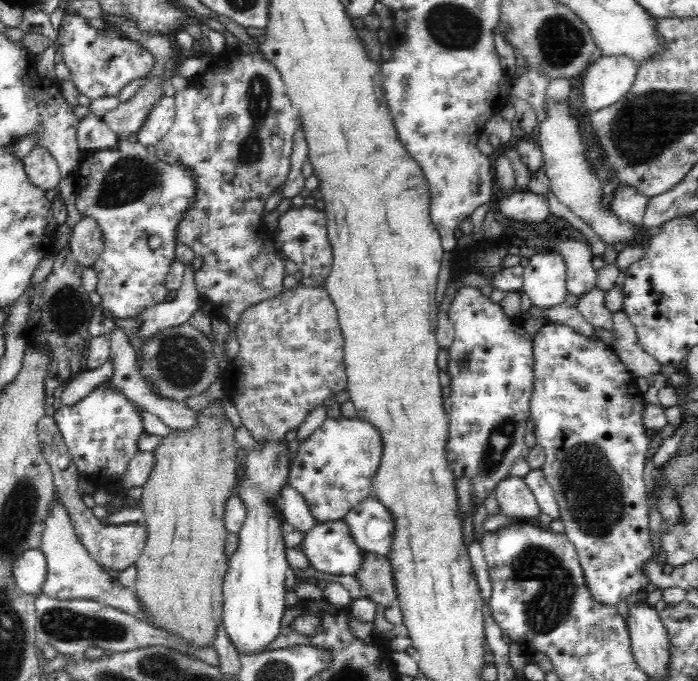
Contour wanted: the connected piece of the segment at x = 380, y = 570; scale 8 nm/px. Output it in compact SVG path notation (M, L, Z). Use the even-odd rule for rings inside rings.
M360 550L362 564L353 576L365 592L365 597L385 607L397 604L394 591L394 577L390 561L384 556Z

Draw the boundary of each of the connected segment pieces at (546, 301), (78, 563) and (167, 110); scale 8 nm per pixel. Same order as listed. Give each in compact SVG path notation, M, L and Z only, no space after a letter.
M549 249L536 252L523 268L523 291L538 308L552 308L565 300L568 278L564 257Z
M54 495L47 520L44 520L44 531L40 536L38 549L44 553L44 559L46 559L46 580L40 588L40 593L56 600L95 600L137 618L142 614L142 607L136 599L134 588L124 588L90 556L86 547L76 536L66 507L60 498L54 499Z
M162 94L154 106L148 110L146 120L138 128L135 140L149 148L166 136L175 121L175 100L173 96Z

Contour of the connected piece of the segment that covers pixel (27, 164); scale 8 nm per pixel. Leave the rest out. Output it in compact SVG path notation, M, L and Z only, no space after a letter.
M33 148L24 156L22 161L32 184L44 191L57 188L61 174L59 173L57 160L49 154L47 148Z

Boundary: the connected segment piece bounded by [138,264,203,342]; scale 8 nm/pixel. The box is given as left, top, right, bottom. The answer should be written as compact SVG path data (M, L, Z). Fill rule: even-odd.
M191 264L185 266L183 284L178 288L173 301L162 301L155 305L144 308L138 315L138 320L143 320L140 328L140 338L146 342L156 332L164 328L178 327L187 322L188 318L200 309L203 302L195 284L195 274L190 268Z

